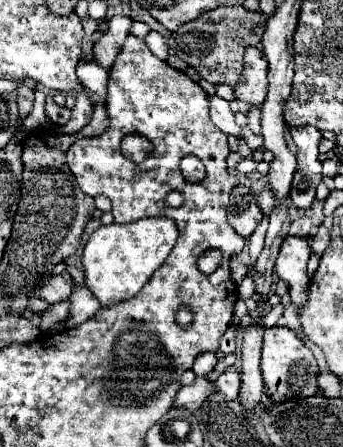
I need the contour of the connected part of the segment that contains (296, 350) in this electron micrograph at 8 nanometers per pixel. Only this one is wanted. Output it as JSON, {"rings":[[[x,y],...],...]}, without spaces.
{"rings":[[[266,327],[262,345],[262,375],[264,387],[272,401],[286,401],[294,397],[308,397],[318,391],[318,365],[312,351],[288,327]]]}

